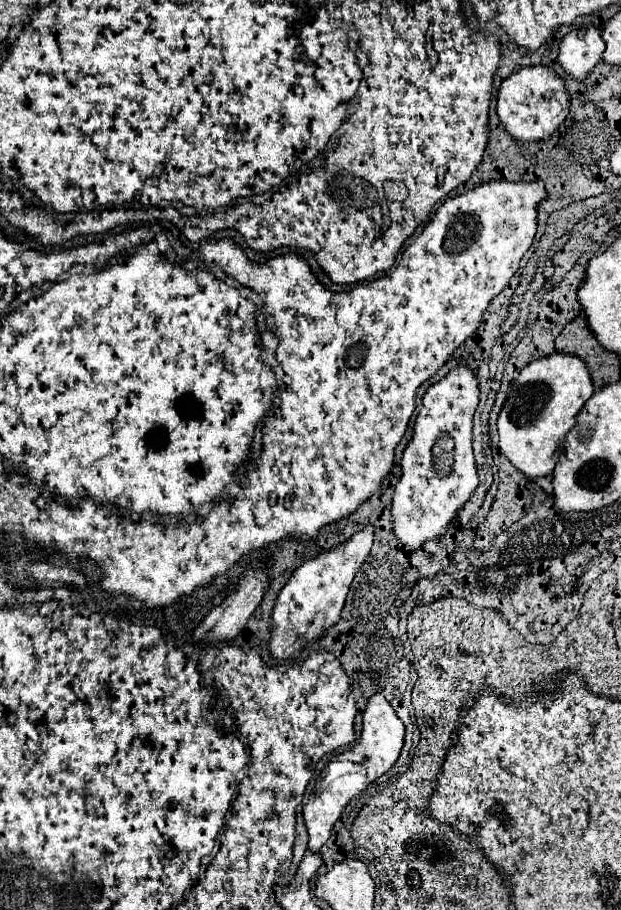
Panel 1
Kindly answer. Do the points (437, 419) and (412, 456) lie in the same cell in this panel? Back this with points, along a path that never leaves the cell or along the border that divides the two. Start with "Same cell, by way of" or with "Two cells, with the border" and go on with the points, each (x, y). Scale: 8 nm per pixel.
Same cell, by way of (412, 455)

